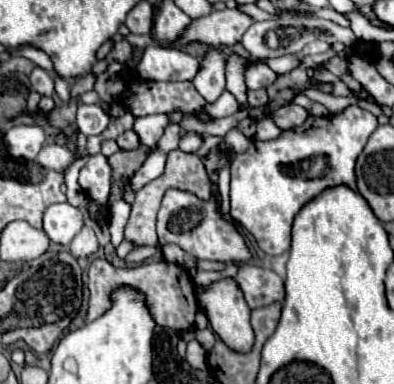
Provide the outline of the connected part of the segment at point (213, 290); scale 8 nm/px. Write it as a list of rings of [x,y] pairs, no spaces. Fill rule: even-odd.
[[[224,279],[224,281],[208,285],[208,291],[198,293],[198,301],[206,309],[212,331],[226,343],[228,349],[232,349],[236,353],[248,353],[252,349],[254,331],[250,325],[250,307],[246,305],[234,279]]]

